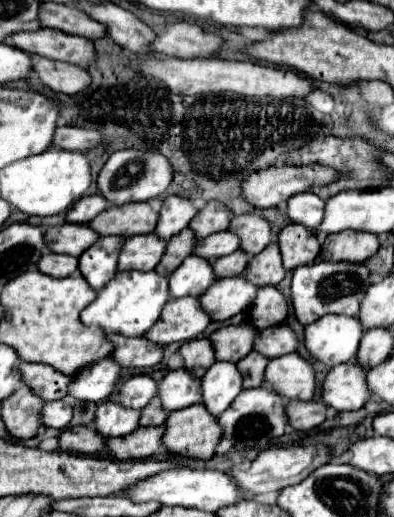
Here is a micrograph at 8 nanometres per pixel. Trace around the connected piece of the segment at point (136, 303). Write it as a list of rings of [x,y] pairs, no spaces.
[[[119,272],[97,298],[81,312],[83,324],[101,326],[105,332],[117,332],[123,336],[143,336],[161,316],[163,306],[169,300],[169,280],[167,276],[151,272]]]

